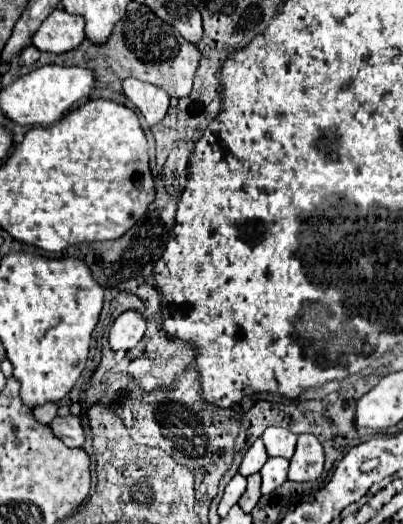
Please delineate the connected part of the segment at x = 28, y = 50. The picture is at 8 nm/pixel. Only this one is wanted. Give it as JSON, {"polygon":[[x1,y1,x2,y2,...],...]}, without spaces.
{"polygon":[[29,45,29,47,25,47,25,49,21,51,21,55,17,57,17,63,29,67,29,65,33,65,33,63,39,59,39,55,41,55,41,53,39,53,33,45]]}

